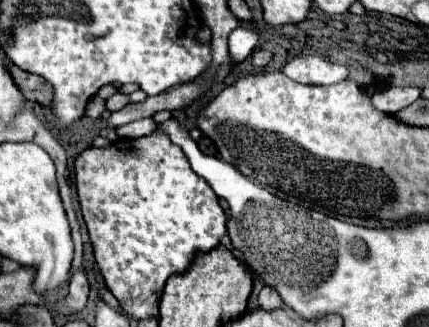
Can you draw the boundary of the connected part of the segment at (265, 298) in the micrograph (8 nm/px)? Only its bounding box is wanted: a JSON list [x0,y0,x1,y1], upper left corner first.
[259,287,283,311]

